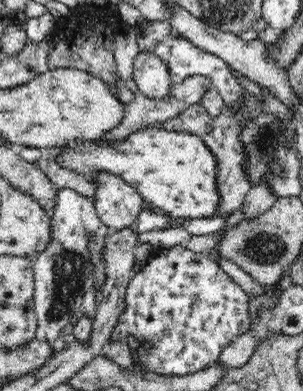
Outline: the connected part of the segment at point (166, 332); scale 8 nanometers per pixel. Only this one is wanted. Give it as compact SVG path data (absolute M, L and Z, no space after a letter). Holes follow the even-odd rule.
M184 244L159 249L129 281L124 305L111 332L109 350L105 356L121 370L134 374L191 374L217 363L223 349L251 330L249 319L248 295L217 264L209 260L207 252L193 252ZM131 338L137 348L129 347Z

